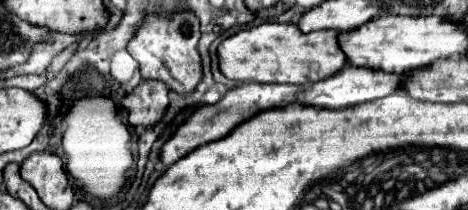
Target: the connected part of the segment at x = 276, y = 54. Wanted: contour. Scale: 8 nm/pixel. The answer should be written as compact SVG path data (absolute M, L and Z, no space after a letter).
M266 22L254 28L240 30L238 34L226 38L218 46L218 68L228 80L236 82L260 82L260 84L314 84L314 80L322 80L330 76L330 72L336 72L346 64L344 52L338 48L338 32L336 30L314 30L314 32L300 32L294 24L278 24L278 22Z

